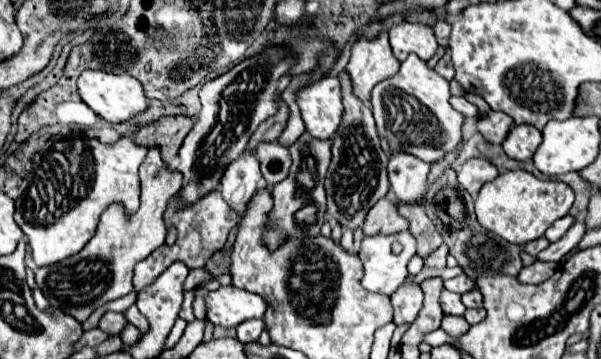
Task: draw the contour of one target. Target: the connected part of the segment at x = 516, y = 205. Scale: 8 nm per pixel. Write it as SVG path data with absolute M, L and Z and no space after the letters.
M514 169L488 181L476 197L476 217L478 223L500 235L502 239L524 245L544 235L544 231L560 217L564 217L574 203L574 191L560 181L538 179L528 171Z

